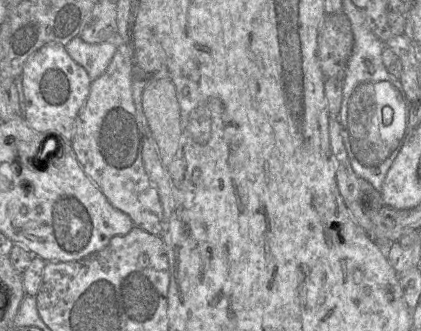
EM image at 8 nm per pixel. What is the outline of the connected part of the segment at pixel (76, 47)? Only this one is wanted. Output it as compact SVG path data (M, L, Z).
M76 36L64 47L70 57L87 71L93 81L106 71L119 42L107 41L90 44Z

